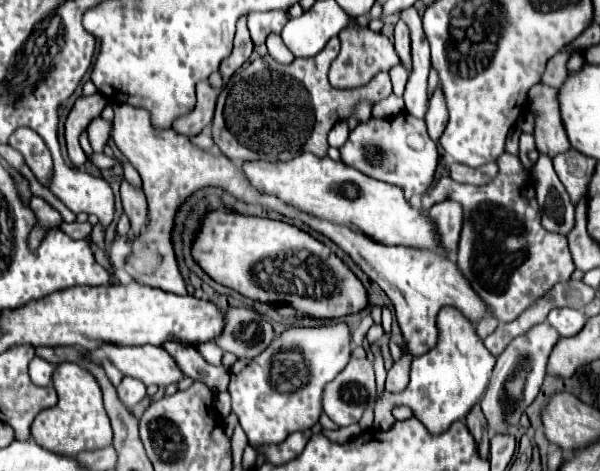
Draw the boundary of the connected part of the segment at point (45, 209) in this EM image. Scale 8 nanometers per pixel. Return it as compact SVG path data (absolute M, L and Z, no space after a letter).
M32 196L32 198L30 198L30 208L32 208L32 212L36 214L36 224L34 224L34 228L32 228L30 236L28 236L28 248L30 248L30 250L36 250L36 248L40 246L40 242L44 240L46 232L48 232L50 228L60 226L64 220L62 220L60 212L58 212L56 208L52 208L52 206L50 206L46 200L42 200L42 198Z

